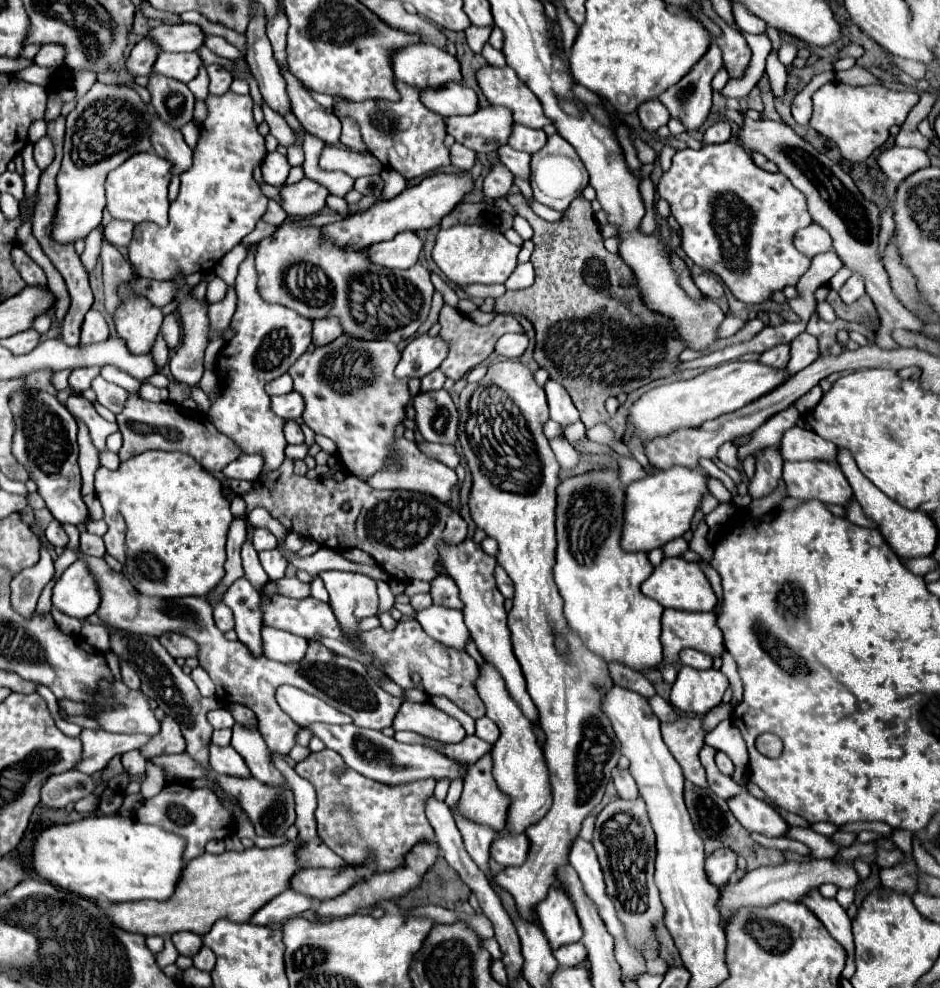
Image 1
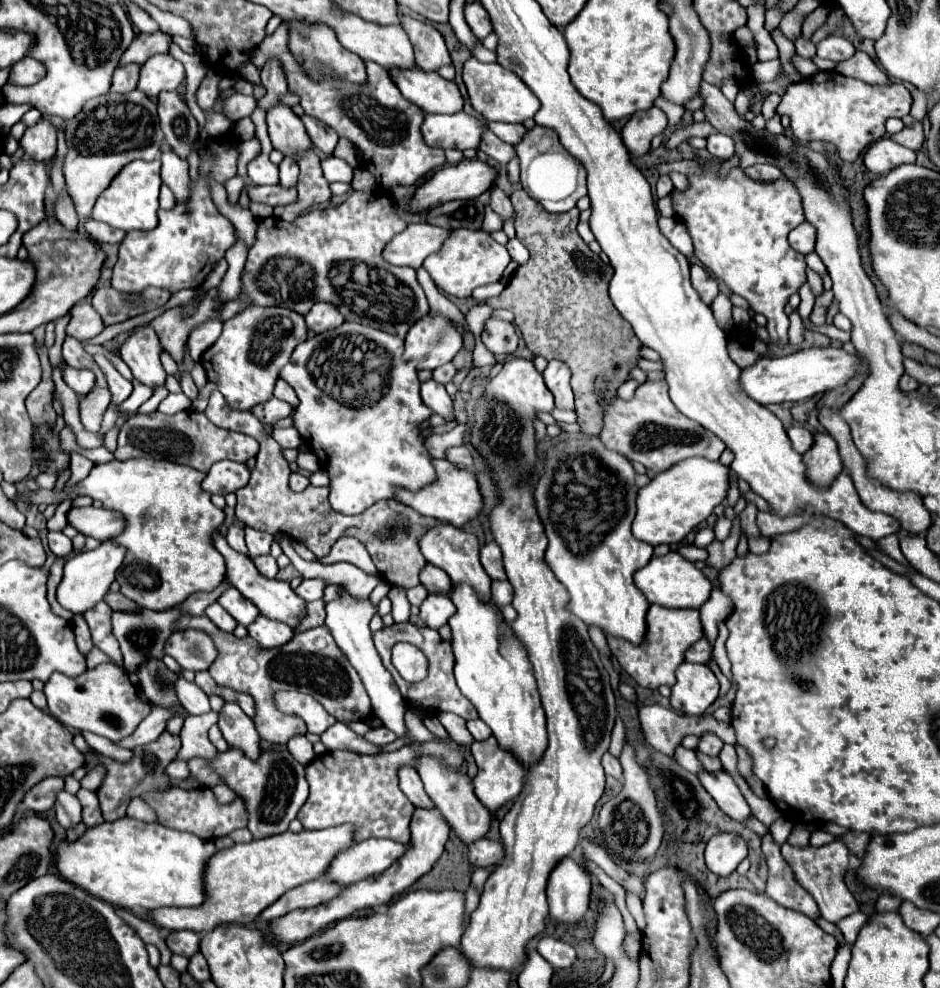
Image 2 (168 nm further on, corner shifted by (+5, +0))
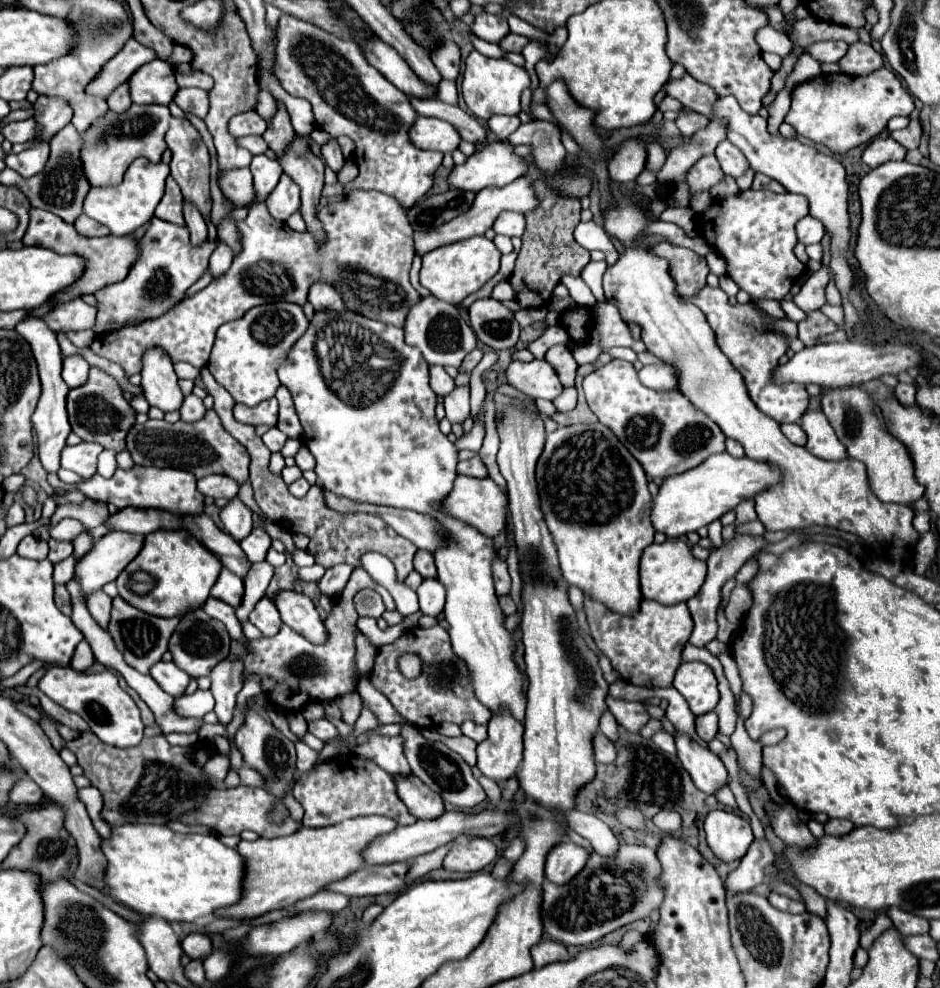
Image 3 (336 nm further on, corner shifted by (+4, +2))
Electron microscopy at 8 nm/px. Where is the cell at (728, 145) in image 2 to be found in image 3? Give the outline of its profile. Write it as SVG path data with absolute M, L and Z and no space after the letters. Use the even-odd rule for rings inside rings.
M727 139L717 145L715 155L717 155L717 159L719 159L721 169L725 171L725 175L729 175L733 179L741 177L749 169L749 161L745 161L745 155L741 153L741 149L737 149Z

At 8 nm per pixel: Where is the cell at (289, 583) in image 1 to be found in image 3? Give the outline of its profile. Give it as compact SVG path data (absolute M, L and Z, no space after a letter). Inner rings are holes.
M335 565L335 567L327 569L323 579L319 581L319 591L327 597L337 597L341 593L341 589L345 587L345 583L349 581L351 573L353 573L351 565Z

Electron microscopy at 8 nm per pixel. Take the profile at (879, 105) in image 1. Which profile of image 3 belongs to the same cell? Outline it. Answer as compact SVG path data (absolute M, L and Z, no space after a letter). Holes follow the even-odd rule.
M881 67L871 75L851 77L845 73L837 75L819 75L811 81L799 83L793 91L791 109L785 115L799 135L827 145L833 153L847 153L861 143L871 141L879 135L891 117L909 115L913 111L913 97L899 85L899 79L893 71Z

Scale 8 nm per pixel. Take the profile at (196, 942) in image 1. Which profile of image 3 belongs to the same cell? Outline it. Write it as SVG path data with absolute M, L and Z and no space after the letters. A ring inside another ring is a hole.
M191 933L191 935L187 935L187 937L183 939L181 947L183 947L183 951L185 951L191 959L199 959L199 961L203 961L205 957L209 957L209 953L213 951L209 935L203 935L203 933Z

